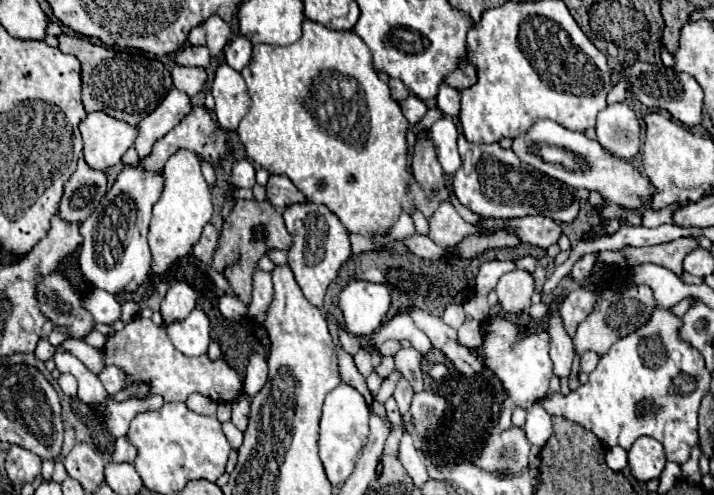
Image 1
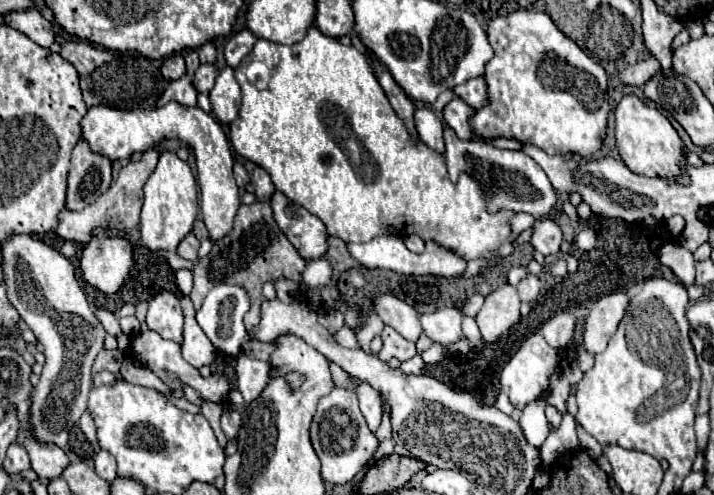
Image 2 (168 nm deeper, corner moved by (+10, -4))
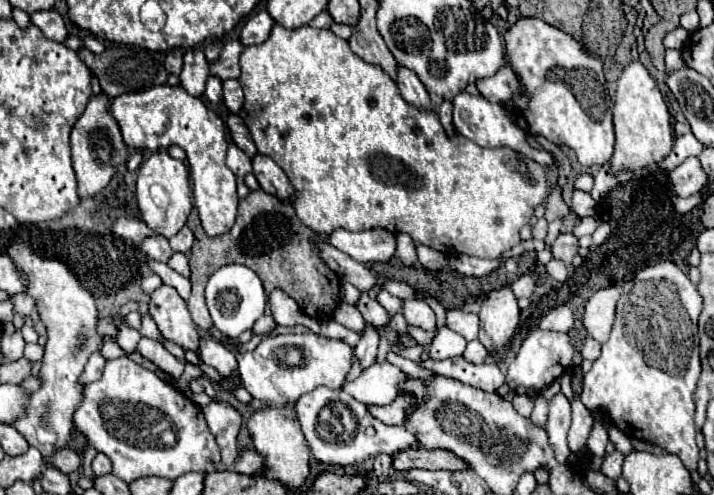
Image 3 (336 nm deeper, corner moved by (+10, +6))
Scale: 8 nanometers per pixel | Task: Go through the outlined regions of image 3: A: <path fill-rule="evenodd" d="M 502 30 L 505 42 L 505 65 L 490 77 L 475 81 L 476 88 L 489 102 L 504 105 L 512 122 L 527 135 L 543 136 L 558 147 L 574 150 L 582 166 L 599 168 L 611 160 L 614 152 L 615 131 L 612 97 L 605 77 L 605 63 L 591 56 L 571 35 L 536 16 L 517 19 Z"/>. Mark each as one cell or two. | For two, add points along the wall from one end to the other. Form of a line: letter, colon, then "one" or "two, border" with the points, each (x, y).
A: two, border (505, 65), (511, 69), (520, 82), (520, 92), (504, 105)

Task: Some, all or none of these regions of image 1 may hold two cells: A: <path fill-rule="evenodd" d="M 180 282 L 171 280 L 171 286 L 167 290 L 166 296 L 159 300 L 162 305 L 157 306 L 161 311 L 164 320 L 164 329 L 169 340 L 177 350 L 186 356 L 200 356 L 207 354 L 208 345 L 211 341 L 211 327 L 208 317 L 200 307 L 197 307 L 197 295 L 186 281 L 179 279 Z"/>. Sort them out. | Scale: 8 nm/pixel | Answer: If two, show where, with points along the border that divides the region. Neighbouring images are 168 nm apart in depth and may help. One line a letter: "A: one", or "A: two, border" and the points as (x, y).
A: two, border (196, 307), (182, 319), (164, 324)

